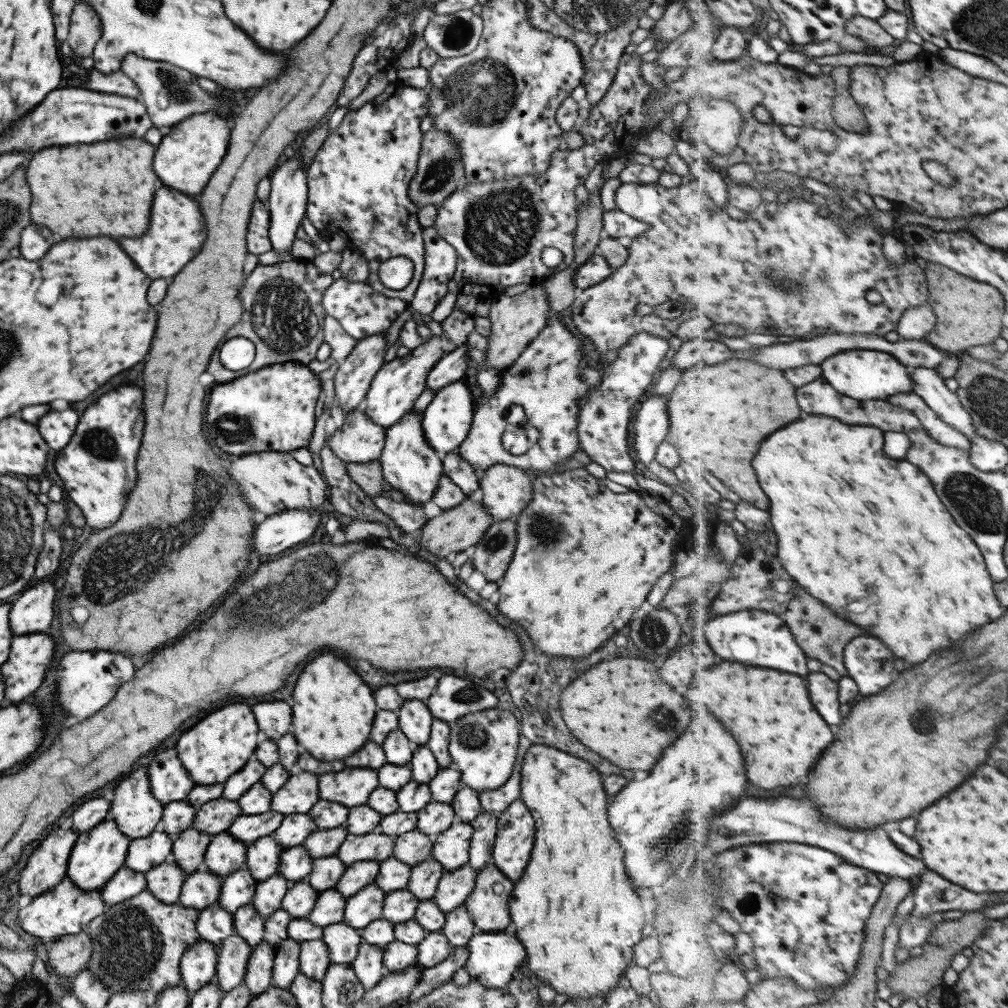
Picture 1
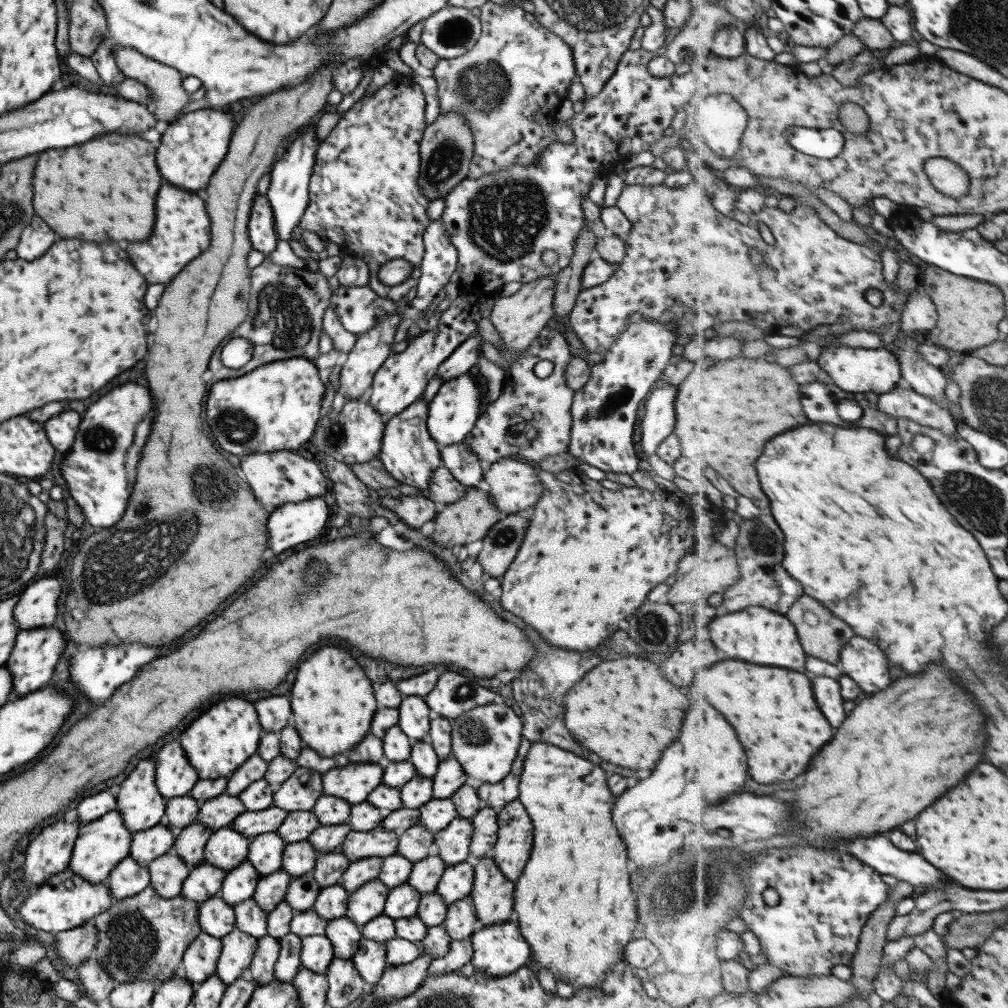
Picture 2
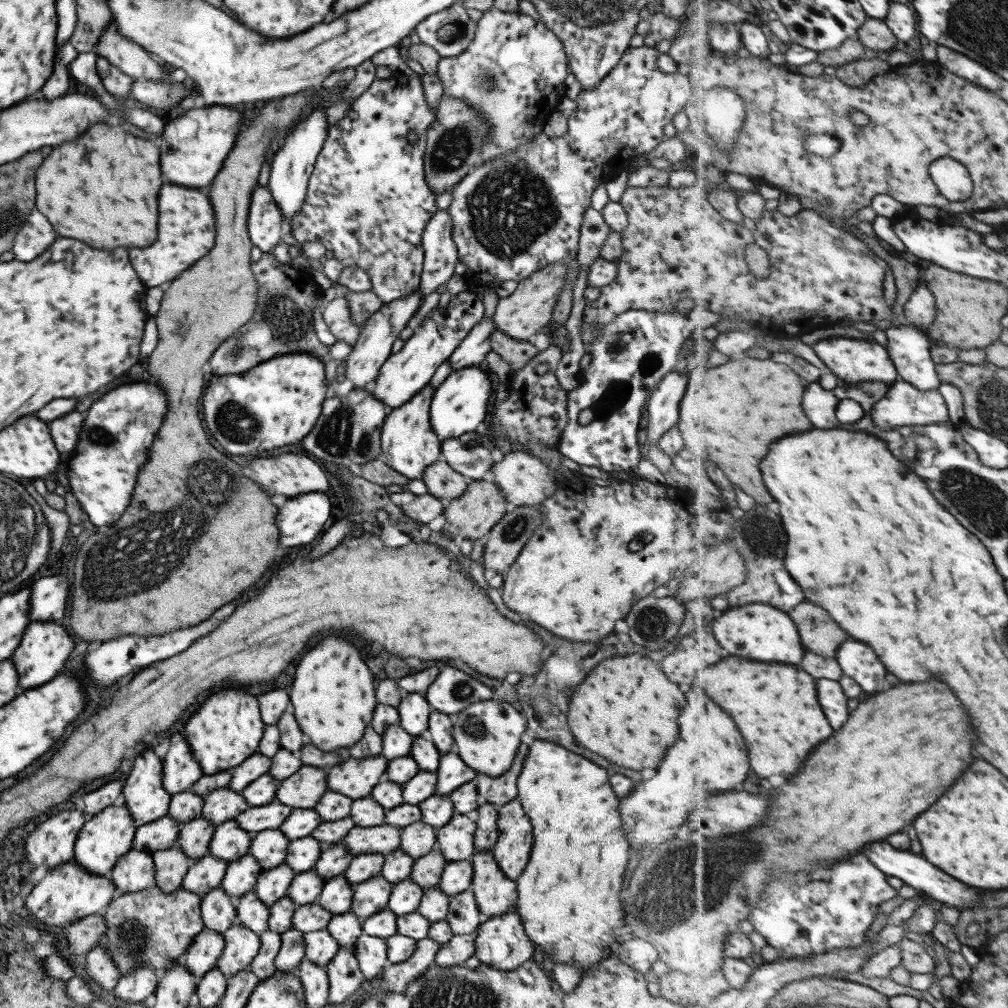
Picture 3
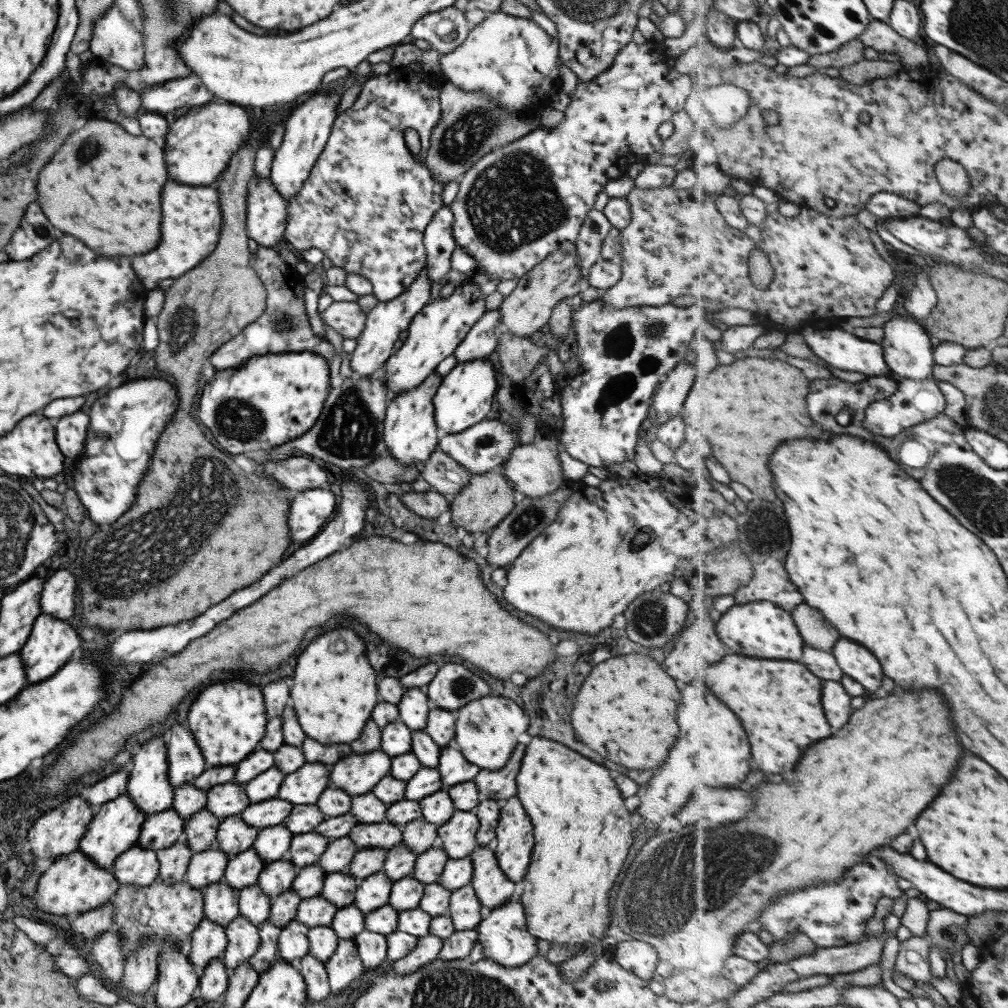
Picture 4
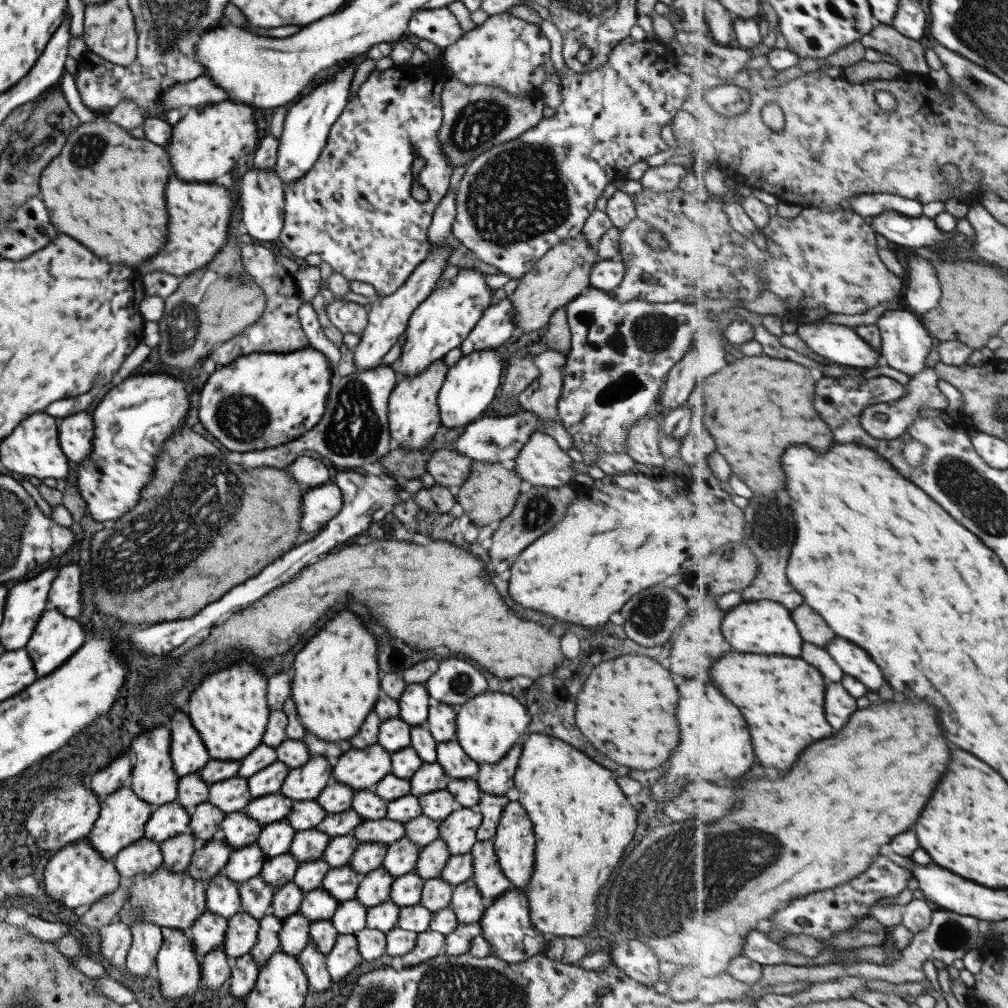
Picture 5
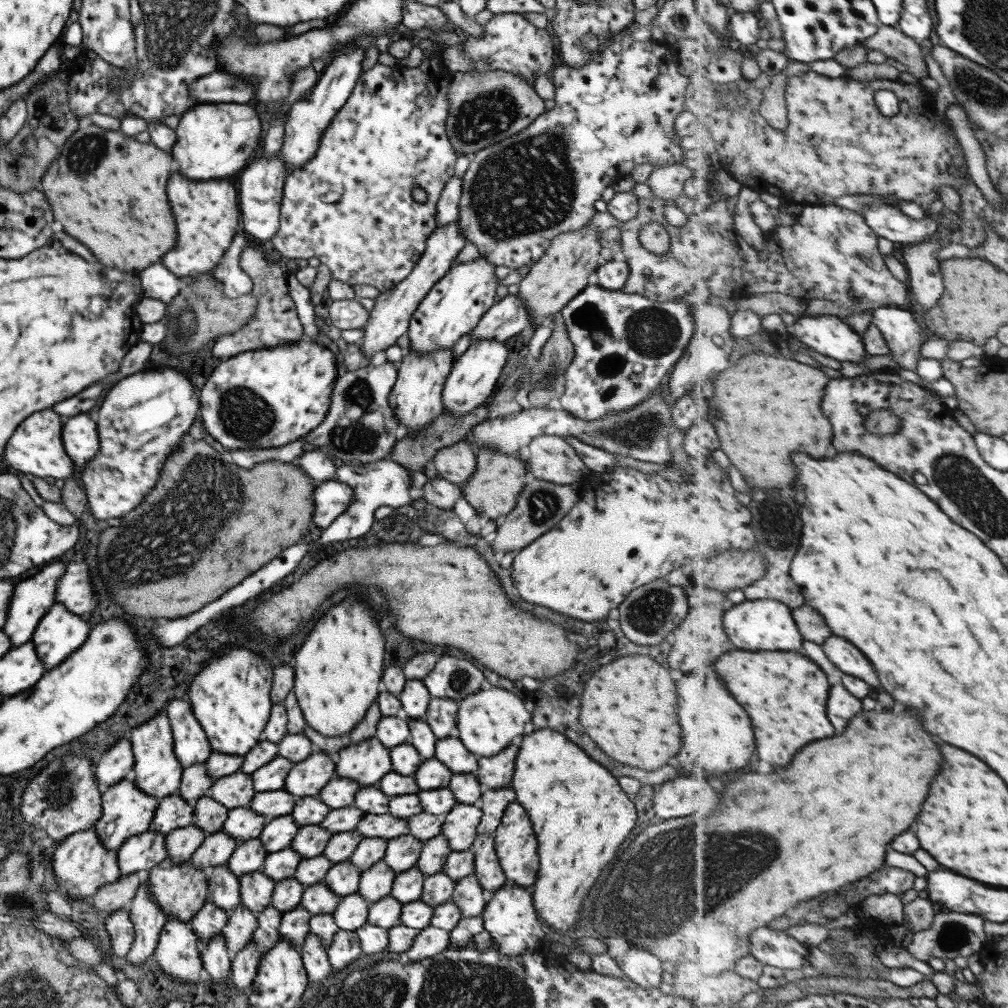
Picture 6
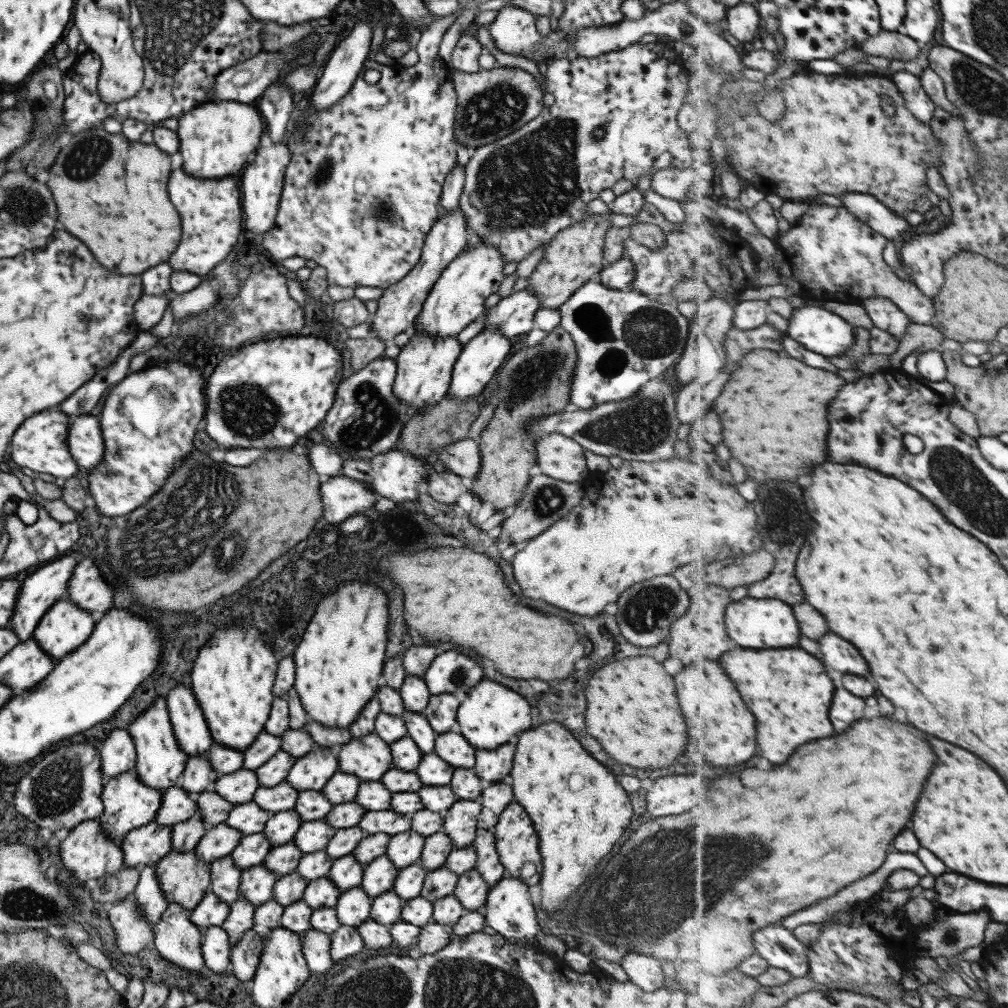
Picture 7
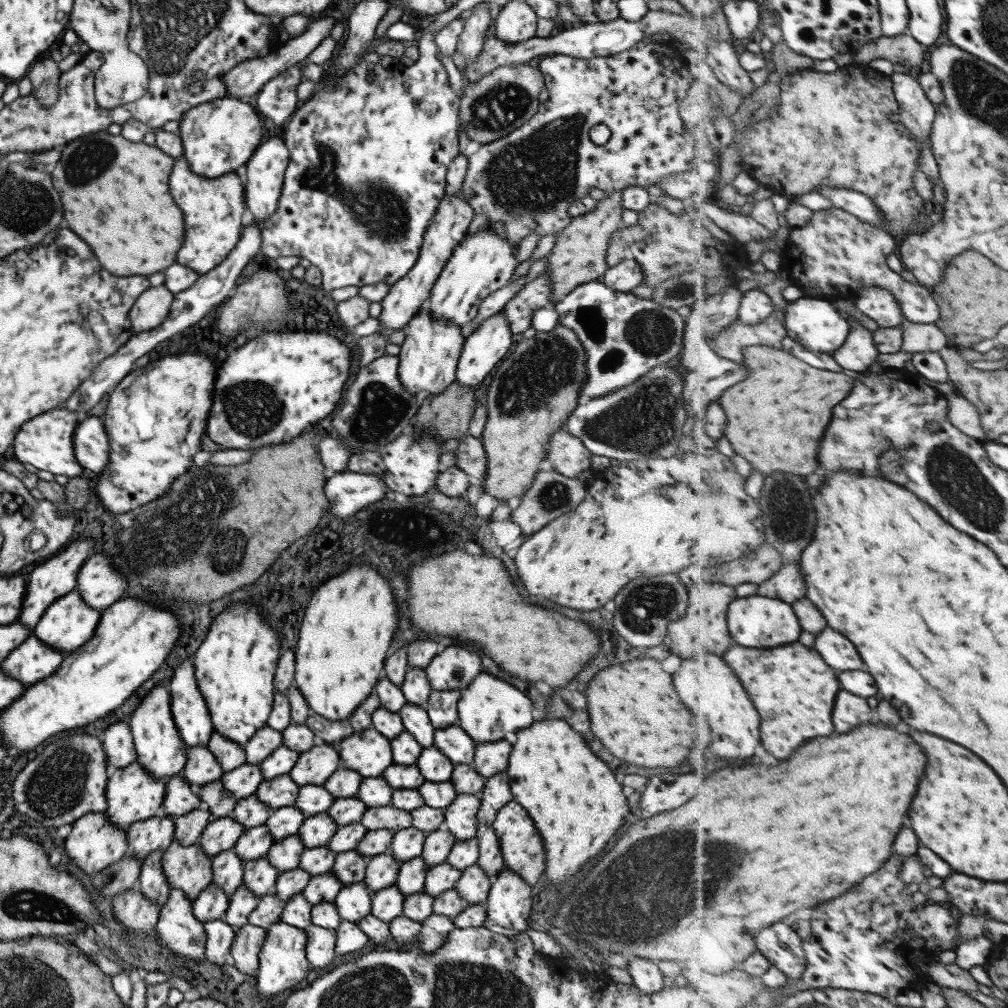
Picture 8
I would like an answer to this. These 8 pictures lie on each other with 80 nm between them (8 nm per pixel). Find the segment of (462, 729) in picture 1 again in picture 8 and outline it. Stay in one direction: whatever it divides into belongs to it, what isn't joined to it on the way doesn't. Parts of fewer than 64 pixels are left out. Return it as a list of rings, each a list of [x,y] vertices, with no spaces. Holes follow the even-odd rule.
[[[478,672],[473,680],[460,690],[460,697],[456,702],[459,726],[477,744],[495,742],[505,738],[507,732],[517,732],[533,722],[531,718],[531,700],[525,698],[519,690],[511,684],[489,676],[485,672]]]

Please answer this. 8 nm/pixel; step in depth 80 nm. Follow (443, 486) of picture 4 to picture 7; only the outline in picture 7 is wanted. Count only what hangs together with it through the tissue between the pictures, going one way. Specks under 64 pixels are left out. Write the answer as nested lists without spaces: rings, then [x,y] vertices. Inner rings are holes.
[[[462,439],[449,444],[437,455],[446,471],[463,478],[473,478],[480,469],[480,454],[477,441]]]

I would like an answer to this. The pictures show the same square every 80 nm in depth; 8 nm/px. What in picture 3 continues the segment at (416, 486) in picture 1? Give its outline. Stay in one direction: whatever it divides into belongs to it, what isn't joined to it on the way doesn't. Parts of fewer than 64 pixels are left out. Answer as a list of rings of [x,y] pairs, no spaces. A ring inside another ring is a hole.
[[[427,383],[413,397],[401,406],[388,410],[381,430],[381,458],[395,472],[406,476],[408,480],[421,479],[423,469],[441,458],[440,442],[429,422],[429,407],[434,389]]]

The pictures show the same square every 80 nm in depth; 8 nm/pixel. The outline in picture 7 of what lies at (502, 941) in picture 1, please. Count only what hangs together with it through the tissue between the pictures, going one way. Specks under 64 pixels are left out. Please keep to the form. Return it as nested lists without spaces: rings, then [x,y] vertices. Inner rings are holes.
[[[503,876],[487,891],[486,901],[483,904],[482,915],[485,926],[490,927],[516,945],[523,945],[525,948],[536,946],[535,934],[541,934],[536,922],[533,904],[529,899],[527,885],[515,877]]]

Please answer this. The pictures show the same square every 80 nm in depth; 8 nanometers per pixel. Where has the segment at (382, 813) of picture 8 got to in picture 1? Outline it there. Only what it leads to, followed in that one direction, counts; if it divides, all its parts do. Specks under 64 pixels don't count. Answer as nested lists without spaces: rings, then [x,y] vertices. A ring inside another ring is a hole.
[[[375,831],[359,836],[347,833],[335,858],[339,858],[346,867],[355,862],[369,860],[379,863],[392,857],[393,842],[392,836]]]

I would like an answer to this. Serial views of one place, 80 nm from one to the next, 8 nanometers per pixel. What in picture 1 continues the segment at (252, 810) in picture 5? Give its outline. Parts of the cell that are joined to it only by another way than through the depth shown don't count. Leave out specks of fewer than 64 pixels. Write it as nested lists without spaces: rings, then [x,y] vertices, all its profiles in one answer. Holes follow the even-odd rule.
[[[273,810],[263,812],[263,814],[253,814],[253,816],[240,815],[233,820],[226,832],[247,846],[257,838],[273,833],[283,818],[283,815]]]

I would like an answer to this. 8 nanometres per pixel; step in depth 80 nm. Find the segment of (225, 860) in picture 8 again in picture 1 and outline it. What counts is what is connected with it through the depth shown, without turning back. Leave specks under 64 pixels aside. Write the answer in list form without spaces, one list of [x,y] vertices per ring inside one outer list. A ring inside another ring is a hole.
[[[217,901],[202,908],[196,921],[196,932],[200,938],[218,948],[224,938],[234,933],[232,914],[229,913]]]

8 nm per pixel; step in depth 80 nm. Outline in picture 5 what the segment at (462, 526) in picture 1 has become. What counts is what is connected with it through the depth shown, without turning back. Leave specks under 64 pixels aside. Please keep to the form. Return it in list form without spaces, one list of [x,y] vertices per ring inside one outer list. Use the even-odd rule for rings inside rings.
[[[473,461],[470,464],[468,477],[462,486],[457,488],[454,498],[467,513],[471,523],[479,528],[485,525],[495,526],[511,512],[518,497],[519,484],[521,484],[521,479],[513,469],[506,469],[499,463]]]

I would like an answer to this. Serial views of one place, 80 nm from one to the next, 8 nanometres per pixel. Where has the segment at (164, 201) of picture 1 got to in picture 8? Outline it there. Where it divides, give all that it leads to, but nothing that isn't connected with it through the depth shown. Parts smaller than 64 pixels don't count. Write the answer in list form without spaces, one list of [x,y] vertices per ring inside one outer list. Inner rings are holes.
[[[181,156],[169,174],[169,194],[181,208],[185,220],[185,240],[177,252],[175,262],[191,268],[198,275],[205,274],[214,269],[238,241],[242,229],[241,214],[245,210],[241,172],[231,171],[211,180],[201,180],[201,176],[189,170]]]

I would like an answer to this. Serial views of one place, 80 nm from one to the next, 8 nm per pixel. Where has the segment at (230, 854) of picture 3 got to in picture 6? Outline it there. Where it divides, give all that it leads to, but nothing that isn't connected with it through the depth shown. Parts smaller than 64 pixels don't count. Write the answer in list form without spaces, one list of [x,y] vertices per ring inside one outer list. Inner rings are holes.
[[[237,807],[228,810],[221,828],[223,832],[232,836],[236,843],[243,843],[244,840],[257,837],[267,821],[265,816],[249,810],[248,807]]]

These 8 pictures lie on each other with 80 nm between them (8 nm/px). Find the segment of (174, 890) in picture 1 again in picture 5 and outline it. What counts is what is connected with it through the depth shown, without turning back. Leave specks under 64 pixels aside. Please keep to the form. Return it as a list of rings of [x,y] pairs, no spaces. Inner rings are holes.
[[[181,833],[170,836],[159,845],[162,867],[168,871],[181,873],[186,870],[197,843],[191,833]]]

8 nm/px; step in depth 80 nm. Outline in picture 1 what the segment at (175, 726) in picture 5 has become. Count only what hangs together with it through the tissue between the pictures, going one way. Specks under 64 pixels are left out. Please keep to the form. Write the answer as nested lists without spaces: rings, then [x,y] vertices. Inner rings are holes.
[[[175,747],[159,752],[146,768],[149,792],[161,806],[185,801],[194,787],[192,778],[180,763]]]

